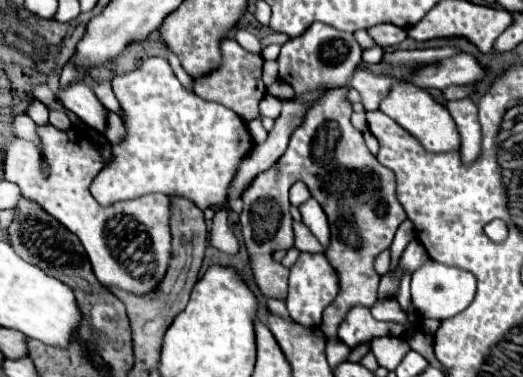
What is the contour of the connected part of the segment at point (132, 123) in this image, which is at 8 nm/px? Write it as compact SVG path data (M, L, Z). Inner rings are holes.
M158 56L146 58L142 66L124 76L116 76L112 80L112 88L124 108L124 124L128 130L128 138L122 144L112 146L114 160L106 168L102 168L94 178L90 186L92 196L102 206L120 200L134 200L154 192L174 198L186 198L194 202L200 210L206 210L210 206L222 206L226 200L230 178L234 176L238 162L254 148L254 142L248 134L244 120L236 112L224 108L222 104L206 102L200 96L182 88L168 60Z

